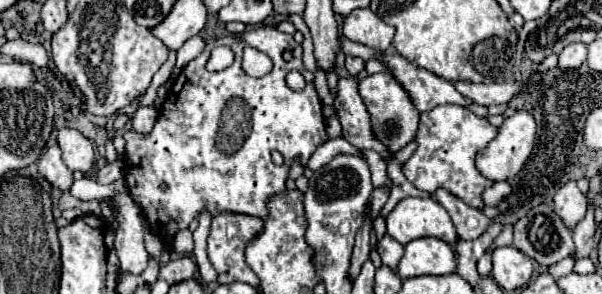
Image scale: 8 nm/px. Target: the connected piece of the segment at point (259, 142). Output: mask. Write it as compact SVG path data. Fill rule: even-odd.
M272 24L248 28L246 32L238 36L226 36L212 40L204 46L200 56L196 56L188 66L180 72L180 76L172 84L172 94L166 94L164 106L158 114L158 120L154 124L154 130L150 136L142 138L134 130L124 134L126 140L126 158L124 158L124 176L126 184L130 188L132 198L142 206L142 214L148 220L150 228L158 236L174 236L178 230L188 228L188 224L202 212L210 210L212 214L218 212L238 212L238 214L250 214L264 218L268 214L266 200L272 194L280 194L286 190L284 182L288 178L288 170L292 162L298 158L302 166L308 162L316 146L324 144L328 140L326 134L326 122L322 116L322 100L314 86L314 74L304 68L302 64L302 46L294 40L292 34L280 32ZM214 46L230 46L234 50L234 64L226 68L226 72L210 74L206 72L204 64L208 60L208 54ZM246 46L252 46L256 50L262 50L270 56L274 62L274 68L262 76L262 78L250 78L242 70L242 52ZM290 50L292 60L284 60L282 54ZM290 70L300 70L300 74L306 80L306 88L302 92L294 92L286 84L286 76ZM278 150L286 164L276 166L270 160L270 152ZM160 184L166 184L168 188L160 192Z

